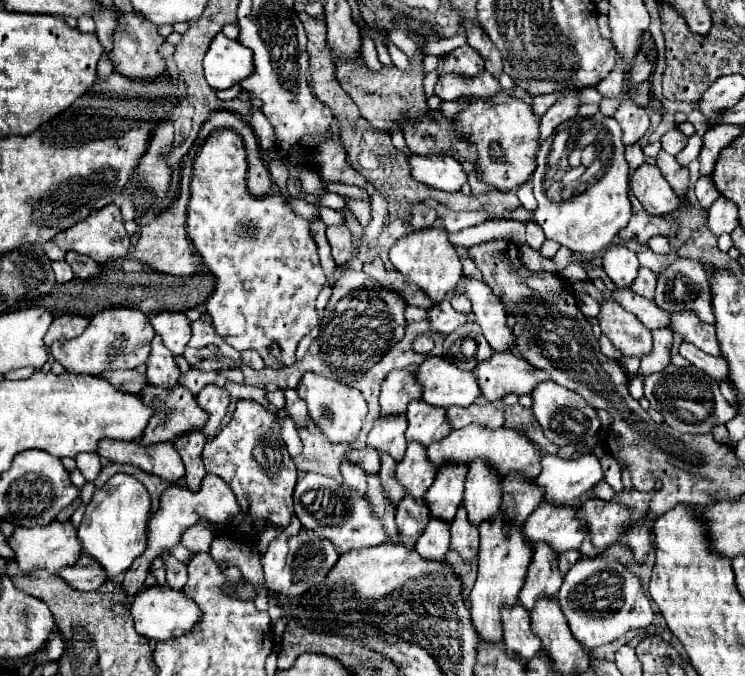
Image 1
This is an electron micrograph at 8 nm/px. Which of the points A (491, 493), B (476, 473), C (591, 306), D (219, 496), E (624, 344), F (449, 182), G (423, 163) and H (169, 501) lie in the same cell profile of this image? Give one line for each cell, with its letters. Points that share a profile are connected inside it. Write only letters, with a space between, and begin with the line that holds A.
A B
C
D H
E
F G

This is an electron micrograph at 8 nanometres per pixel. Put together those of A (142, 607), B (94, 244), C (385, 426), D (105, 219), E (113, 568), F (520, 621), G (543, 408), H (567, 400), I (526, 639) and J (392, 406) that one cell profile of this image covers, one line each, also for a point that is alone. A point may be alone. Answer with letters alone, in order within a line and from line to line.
A
B D
C
E
F I
G H
J

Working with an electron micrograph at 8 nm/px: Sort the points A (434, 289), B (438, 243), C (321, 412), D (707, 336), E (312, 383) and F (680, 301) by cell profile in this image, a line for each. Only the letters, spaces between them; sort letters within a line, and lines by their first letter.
A B
C E
D
F

